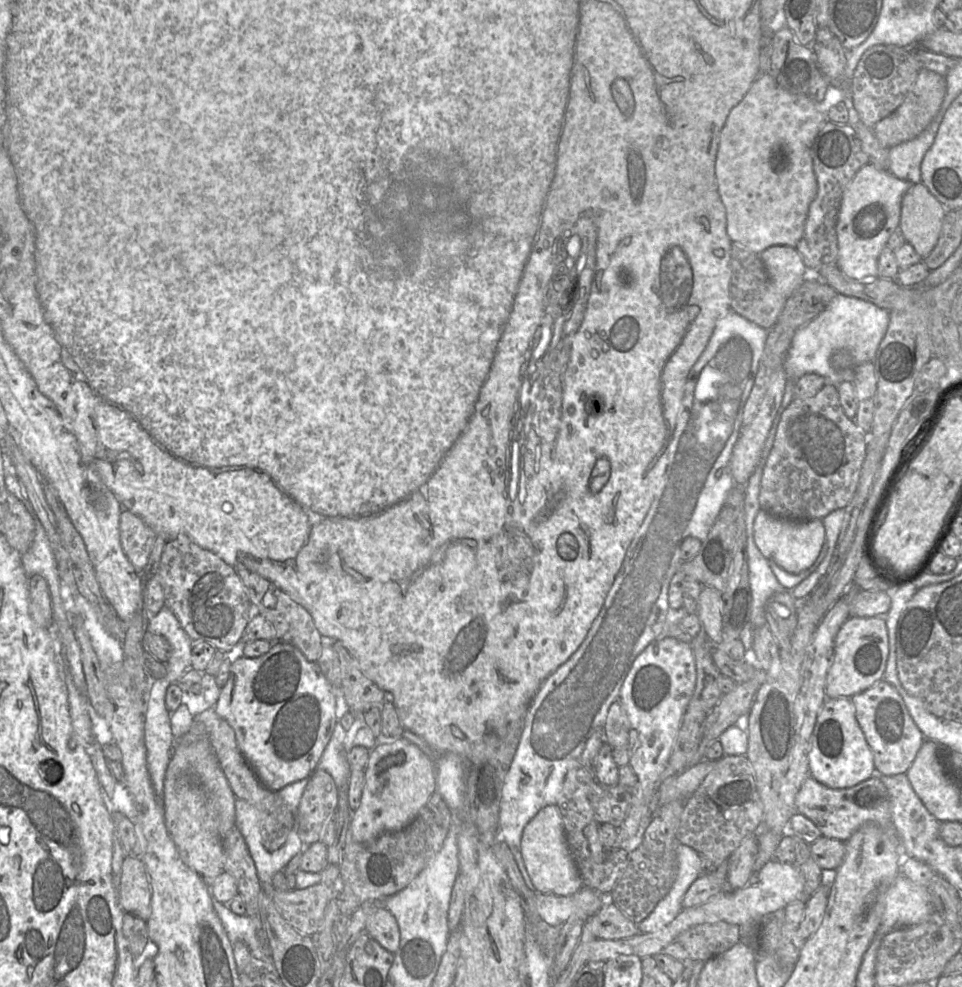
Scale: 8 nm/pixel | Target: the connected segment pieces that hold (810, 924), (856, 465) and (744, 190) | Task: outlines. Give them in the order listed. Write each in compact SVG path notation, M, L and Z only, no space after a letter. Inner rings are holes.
M824 871L824 874L828 876L828 881L807 898L803 918L797 925L798 935L805 941L819 928L828 903L829 881L835 876L835 871Z
M834 385L824 387L813 397L793 399L783 411L771 451L765 461L759 493L760 510L792 521L823 519L849 505L858 488L866 457L867 434L845 414Z
M760 73L743 99L732 108L720 133L715 161L715 176L718 192L726 210L726 229L732 243L756 254L760 254L763 250L773 245L796 247L803 237L809 206L817 193L817 181L813 171L811 147L825 121L827 121L826 112L822 110L820 103L814 102L806 94L792 94L787 92L776 83L770 73Z

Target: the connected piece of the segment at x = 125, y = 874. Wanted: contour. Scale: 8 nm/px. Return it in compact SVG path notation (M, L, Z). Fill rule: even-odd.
M126 856L120 874L119 902L125 914L146 920L151 913L151 887L140 857Z

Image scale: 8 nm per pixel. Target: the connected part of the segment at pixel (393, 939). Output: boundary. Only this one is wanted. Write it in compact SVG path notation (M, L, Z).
M386 907L377 909L368 918L365 931L389 952L397 951L400 931L395 917Z

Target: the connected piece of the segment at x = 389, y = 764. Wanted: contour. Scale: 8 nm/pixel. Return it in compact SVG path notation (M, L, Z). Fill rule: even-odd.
M403 736L379 741L370 751L361 804L352 814L348 839L367 843L383 833L404 829L435 791L436 766L427 754Z

